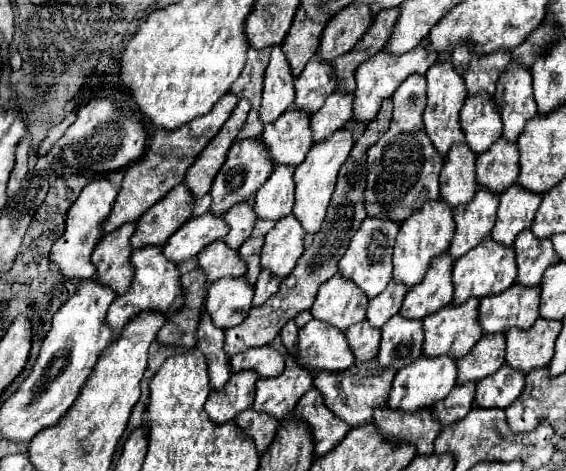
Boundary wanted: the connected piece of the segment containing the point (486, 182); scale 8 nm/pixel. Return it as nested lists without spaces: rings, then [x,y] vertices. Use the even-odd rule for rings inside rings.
[[[493,143],[489,151],[477,157],[477,185],[501,195],[509,189],[517,179],[517,145],[509,147],[509,143]]]

